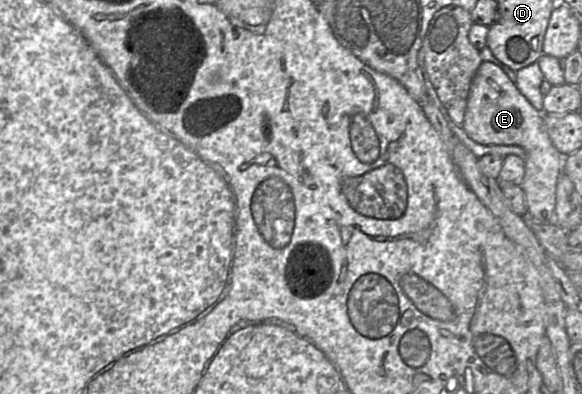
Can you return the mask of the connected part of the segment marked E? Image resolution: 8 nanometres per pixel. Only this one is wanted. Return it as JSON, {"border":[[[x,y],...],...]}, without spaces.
{"border":[[[483,61],[472,81],[464,121],[461,126],[469,138],[482,145],[517,145],[526,152],[525,174],[521,183],[530,223],[555,223],[556,191],[564,170],[564,158],[552,143],[544,123],[544,113],[537,111],[506,73],[495,64]]]}

